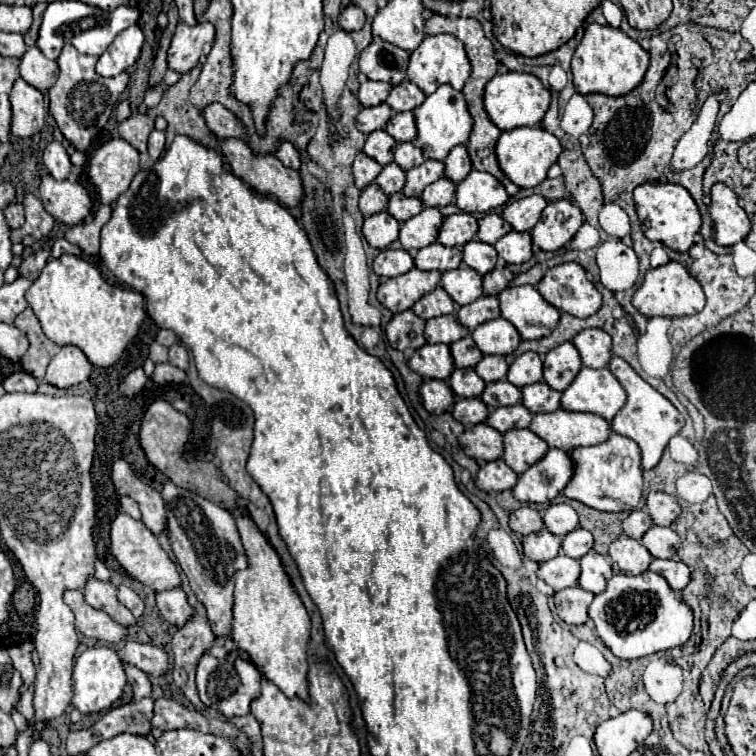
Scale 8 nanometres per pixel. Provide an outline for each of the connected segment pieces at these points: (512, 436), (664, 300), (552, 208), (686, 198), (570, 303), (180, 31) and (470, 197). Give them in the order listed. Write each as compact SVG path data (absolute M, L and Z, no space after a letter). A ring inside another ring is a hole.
M508 430L504 434L504 462L516 472L522 474L534 466L548 452L548 444L536 436L532 430Z
M670 260L664 266L648 270L648 274L644 276L644 282L640 284L640 288L636 290L636 294L632 298L632 304L636 306L638 312L642 312L648 318L652 318L652 316L678 318L678 316L688 316L688 314L700 312L706 304L706 298L704 298L704 290L700 286L700 282L680 262Z
M570 200L550 202L532 230L532 242L542 250L560 250L584 224L580 208Z
M644 182L636 186L634 202L644 236L648 240L662 242L678 252L686 252L694 244L694 234L700 230L700 210L684 186L672 182Z
M576 262L550 268L538 284L540 294L560 312L588 318L602 306L602 294L586 278L586 270Z
M200 22L196 26L178 24L168 48L168 68L180 74L190 72L214 44L214 26Z
M472 170L456 188L456 206L468 214L490 212L506 204L508 194L504 186L488 172Z

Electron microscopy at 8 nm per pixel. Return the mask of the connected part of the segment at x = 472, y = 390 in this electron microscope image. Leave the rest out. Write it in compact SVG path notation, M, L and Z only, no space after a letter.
M456 368L450 376L450 388L458 398L478 398L484 392L486 382L474 372L474 368L460 370Z

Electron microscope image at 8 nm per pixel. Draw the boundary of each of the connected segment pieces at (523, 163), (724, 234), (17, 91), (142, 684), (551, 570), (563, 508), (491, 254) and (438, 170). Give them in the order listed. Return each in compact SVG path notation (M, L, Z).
M540 126L514 128L508 132L502 132L498 146L496 146L496 156L498 156L500 168L520 188L534 188L540 182L544 182L550 166L556 162L560 152L562 152L560 140Z
M724 184L712 186L710 216L714 222L714 240L720 246L734 246L750 232L750 220L738 204L738 196Z
M18 78L10 92L10 104L12 104L12 134L18 138L30 138L46 122L46 110L44 110L44 96L34 86L26 84L22 78Z
M124 664L124 668L126 668L128 682L130 682L132 688L134 688L134 702L138 702L138 700L142 700L142 698L148 698L148 696L152 694L152 686L150 686L148 676L146 676L142 670L136 670L134 666Z
M558 554L556 558L552 558L540 566L538 576L558 592L558 590L578 584L580 562L574 558L568 558L566 554Z
M552 504L544 514L546 528L556 536L566 536L578 526L578 514L568 504Z
M470 240L464 246L464 264L474 268L482 276L494 270L496 260L498 260L498 252L492 244L486 244L480 240Z
M426 160L424 164L406 172L406 186L402 192L408 196L420 196L428 184L436 182L442 176L444 176L444 162Z

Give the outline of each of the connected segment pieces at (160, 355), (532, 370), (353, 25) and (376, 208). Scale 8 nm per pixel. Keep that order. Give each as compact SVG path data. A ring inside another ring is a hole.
M152 342L150 344L150 354L148 358L154 362L154 364L162 364L162 362L168 362L168 348L158 344L158 342Z
M524 352L520 354L510 370L508 370L508 376L506 376L514 386L528 386L528 384L534 384L534 382L540 382L542 380L542 360L536 352Z
M350 4L346 10L342 10L342 14L338 18L338 24L344 32L354 32L354 30L360 30L364 26L364 20L366 20L364 12L358 6Z
M370 184L362 190L360 210L364 216L378 214L378 212L386 210L386 206L388 206L388 196L382 192L382 188L378 184Z

